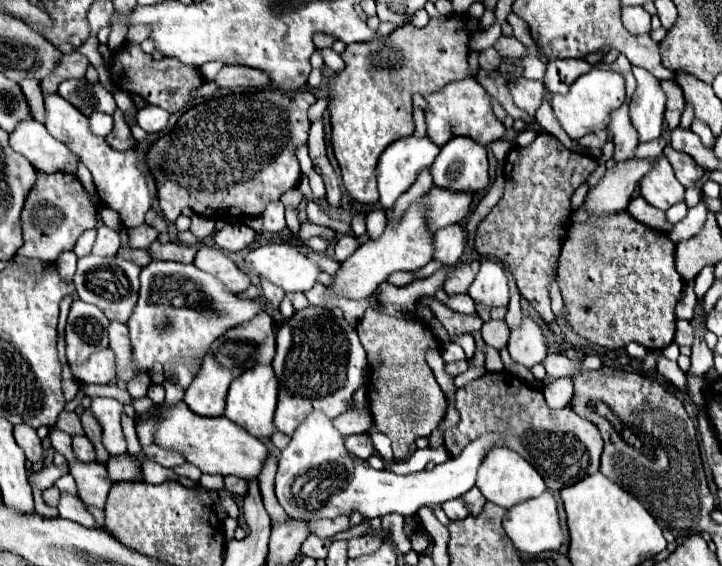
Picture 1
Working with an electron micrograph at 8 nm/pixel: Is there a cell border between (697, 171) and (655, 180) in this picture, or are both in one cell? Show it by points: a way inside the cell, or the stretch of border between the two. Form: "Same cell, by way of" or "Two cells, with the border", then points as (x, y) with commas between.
Two cells, with the border (663, 154), (666, 156), (666, 159), (668, 159), (668, 161), (670, 162), (670, 165), (673, 167), (676, 179), (678, 179), (678, 181), (685, 188)

